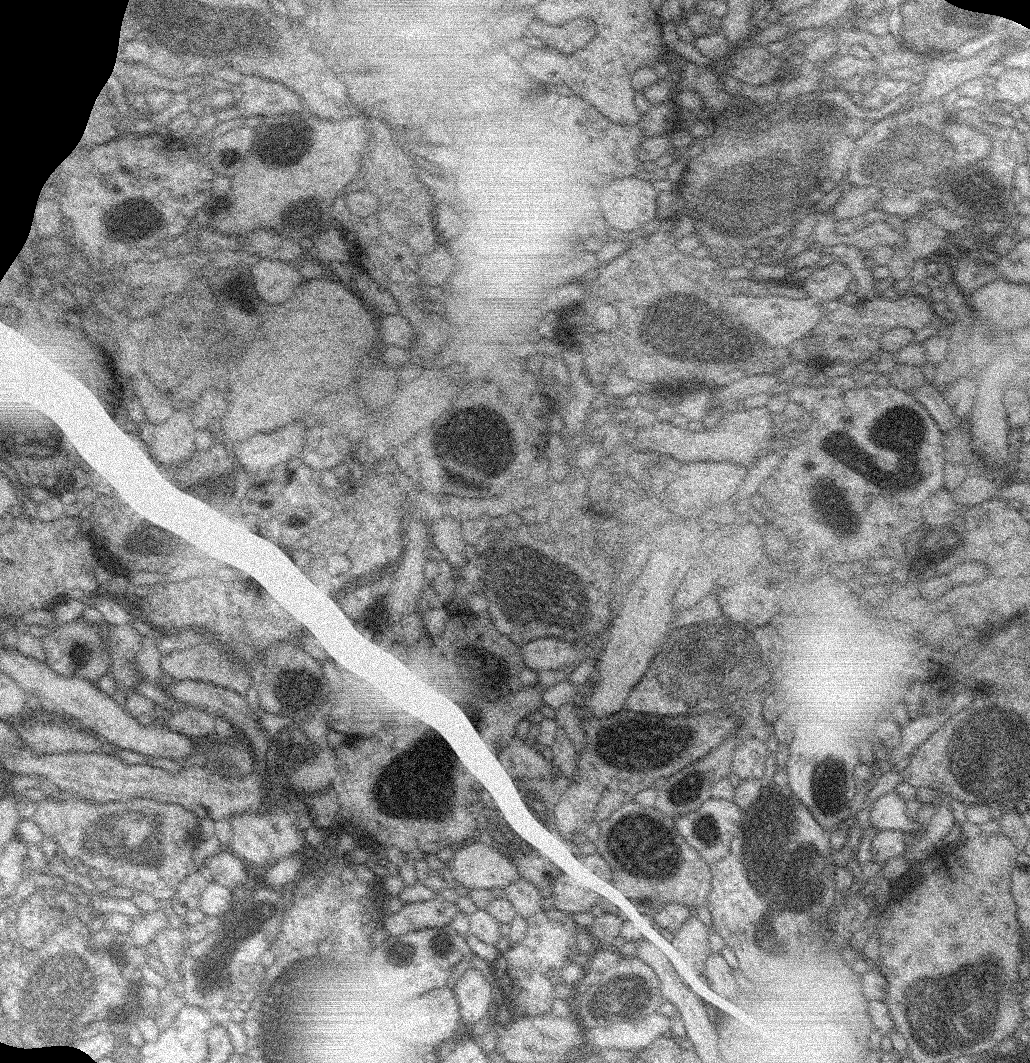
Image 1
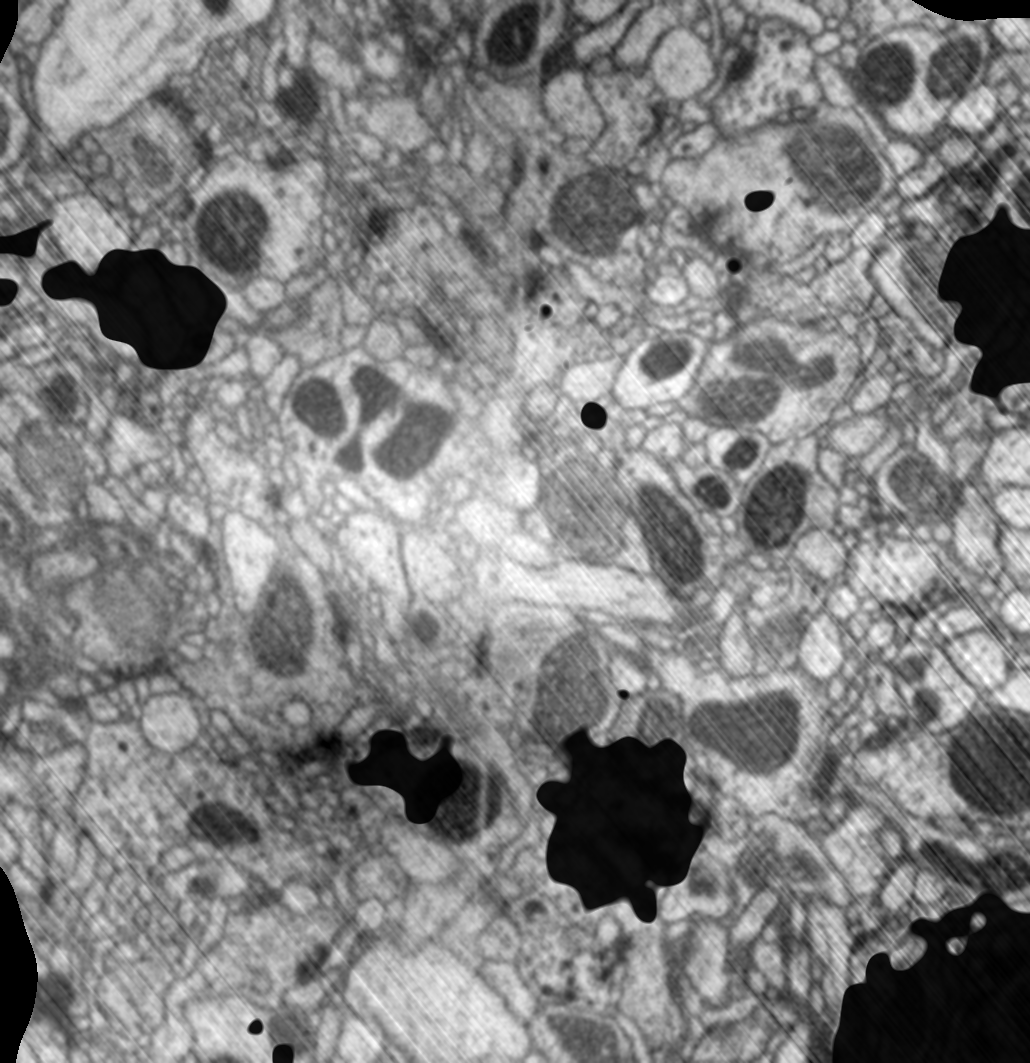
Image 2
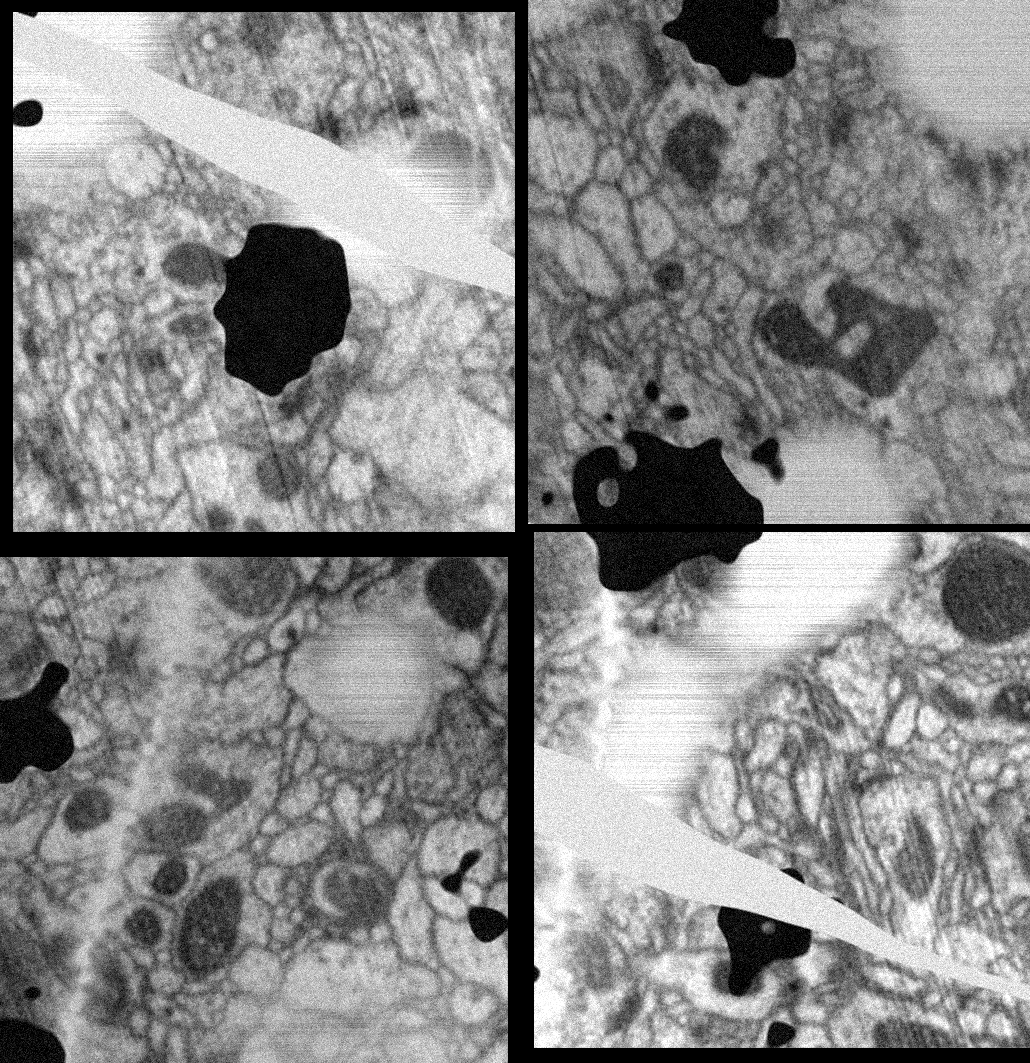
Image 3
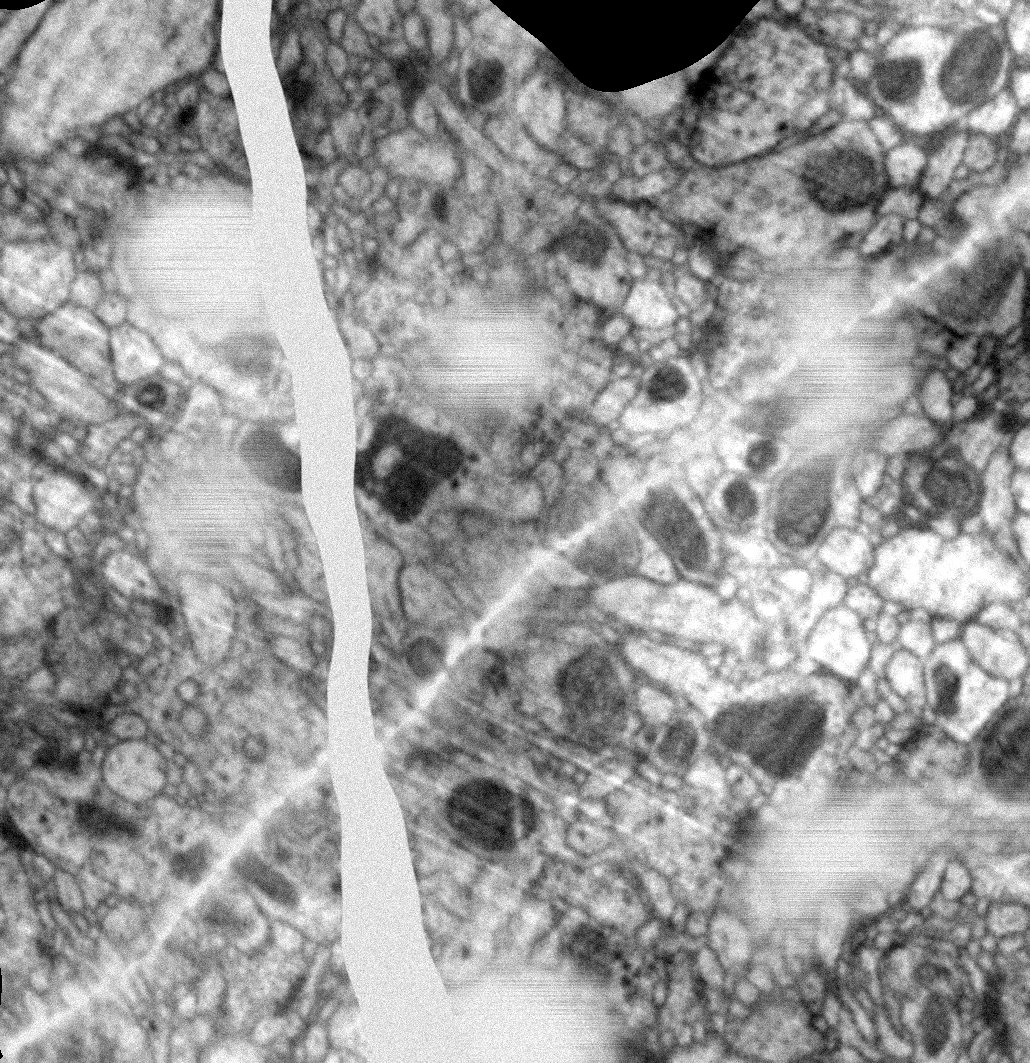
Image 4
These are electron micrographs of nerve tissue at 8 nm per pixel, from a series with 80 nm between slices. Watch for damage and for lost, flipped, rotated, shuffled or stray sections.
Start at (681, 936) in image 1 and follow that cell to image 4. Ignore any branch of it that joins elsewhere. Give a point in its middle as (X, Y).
(909, 434)

